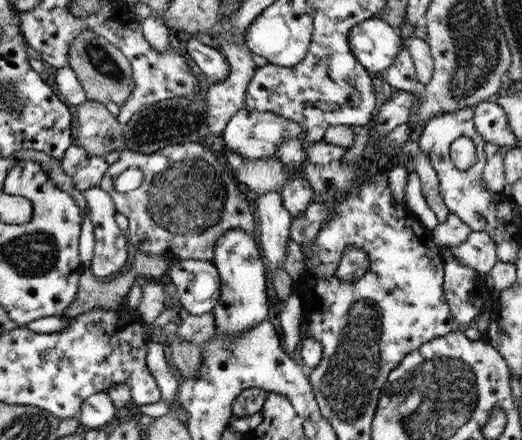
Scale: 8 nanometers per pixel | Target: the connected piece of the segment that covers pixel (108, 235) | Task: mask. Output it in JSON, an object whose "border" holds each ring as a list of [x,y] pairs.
{"border":[[[99,186],[88,189],[83,195],[86,199],[87,212],[89,214],[89,219],[91,219],[96,239],[95,251],[93,251],[93,258],[90,266],[91,270],[93,270],[93,275],[98,279],[104,277],[118,279],[121,267],[132,258],[132,251],[127,243],[127,235],[123,230],[119,229],[115,221],[115,204],[111,196]]]}

